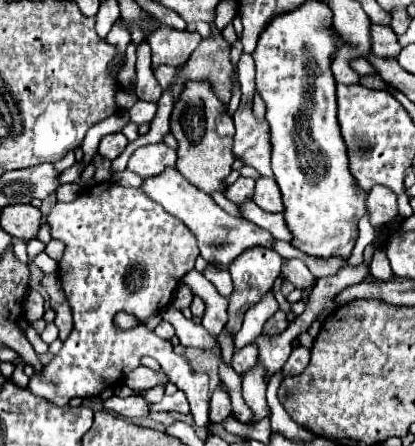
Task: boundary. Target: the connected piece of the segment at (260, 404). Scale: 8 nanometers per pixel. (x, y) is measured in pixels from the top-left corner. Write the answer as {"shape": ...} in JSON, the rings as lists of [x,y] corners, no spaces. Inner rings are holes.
{"shape":[[[257,362],[249,370],[249,374],[243,374],[243,398],[247,406],[255,412],[255,420],[269,416],[265,390],[267,390],[267,368],[261,362]]]}

